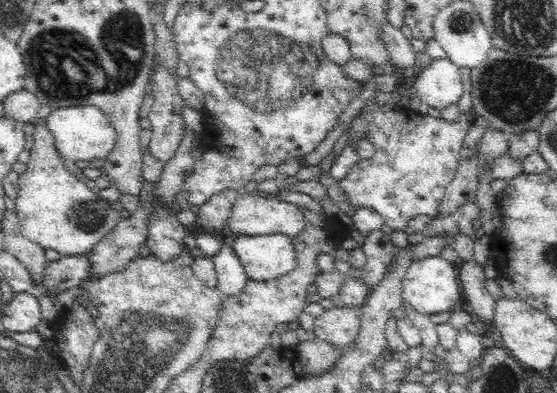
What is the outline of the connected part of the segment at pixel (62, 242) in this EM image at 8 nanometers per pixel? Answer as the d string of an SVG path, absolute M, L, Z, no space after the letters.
M40 122L32 135L32 144L26 169L18 179L16 193L16 215L20 219L20 230L26 239L40 244L45 249L59 251L62 256L90 252L106 235L109 235L122 221L116 209L106 199L102 199L97 190L90 190L82 181L69 171L66 163L58 156L55 140L45 123Z

